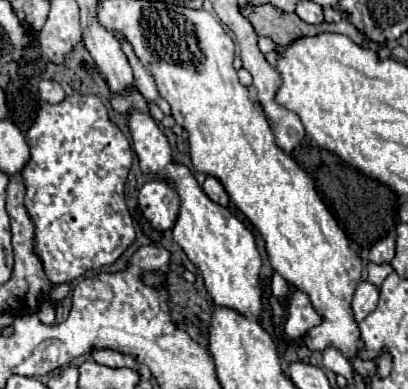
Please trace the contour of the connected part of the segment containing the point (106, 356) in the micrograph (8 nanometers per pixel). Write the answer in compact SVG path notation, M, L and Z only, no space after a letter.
M94 348L90 354L98 364L104 364L104 366L112 366L112 368L128 366L128 368L138 370L138 362L124 352L118 352L118 350L112 350L112 348Z

